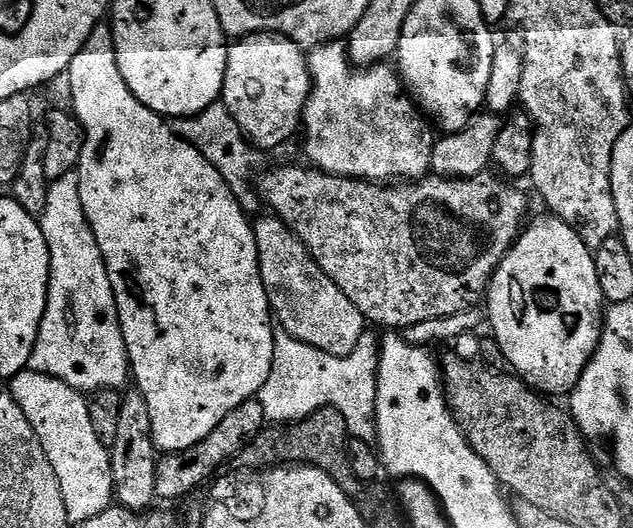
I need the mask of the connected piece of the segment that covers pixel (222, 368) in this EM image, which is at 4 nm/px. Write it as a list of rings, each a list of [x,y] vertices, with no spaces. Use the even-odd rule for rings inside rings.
[[[109,22],[99,23],[88,37],[76,57],[72,57],[68,80],[70,79],[70,99],[74,102],[72,114],[82,127],[82,152],[76,168],[78,176],[78,192],[80,205],[84,205],[86,219],[90,222],[92,233],[98,242],[100,253],[104,257],[104,265],[108,269],[108,277],[112,281],[112,289],[118,306],[118,324],[124,333],[124,345],[130,358],[130,369],[136,389],[148,401],[148,413],[152,417],[152,437],[159,452],[177,453],[196,446],[232,409],[241,403],[255,398],[258,390],[268,381],[268,373],[274,360],[275,324],[272,322],[270,302],[260,277],[258,268],[258,250],[254,228],[248,215],[238,203],[238,197],[230,190],[224,177],[205,159],[188,140],[182,139],[173,131],[171,124],[163,116],[158,115],[150,107],[145,107],[130,92],[124,77],[118,68],[114,52],[114,32]]]

